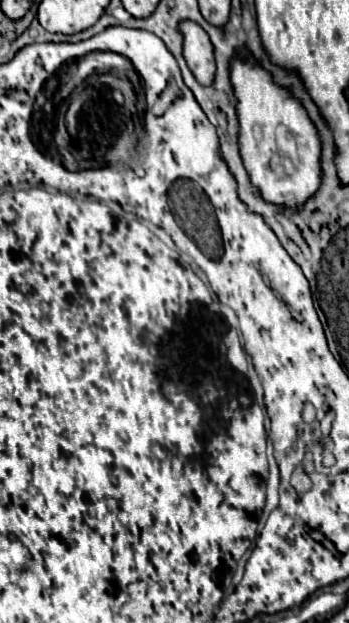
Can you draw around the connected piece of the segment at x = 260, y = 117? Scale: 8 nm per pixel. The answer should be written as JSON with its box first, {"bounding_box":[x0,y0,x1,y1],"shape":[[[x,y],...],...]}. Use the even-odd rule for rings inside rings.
{"bounding_box":[231,57,321,209],"shape":[[[237,57],[237,59],[233,59],[231,81],[233,81],[235,95],[239,99],[239,103],[237,103],[237,117],[239,117],[239,127],[241,127],[241,135],[239,135],[241,157],[243,157],[245,169],[251,175],[253,185],[259,187],[259,191],[265,197],[265,201],[297,209],[305,199],[309,199],[317,191],[317,185],[321,183],[321,177],[319,177],[321,141],[319,141],[319,135],[317,135],[313,123],[309,121],[303,105],[297,99],[289,97],[287,91],[277,87],[271,81],[269,73],[265,73],[265,69],[257,67],[257,63],[251,57],[243,57],[243,59]],[[255,125],[261,127],[261,139],[253,137],[253,127]]]}

